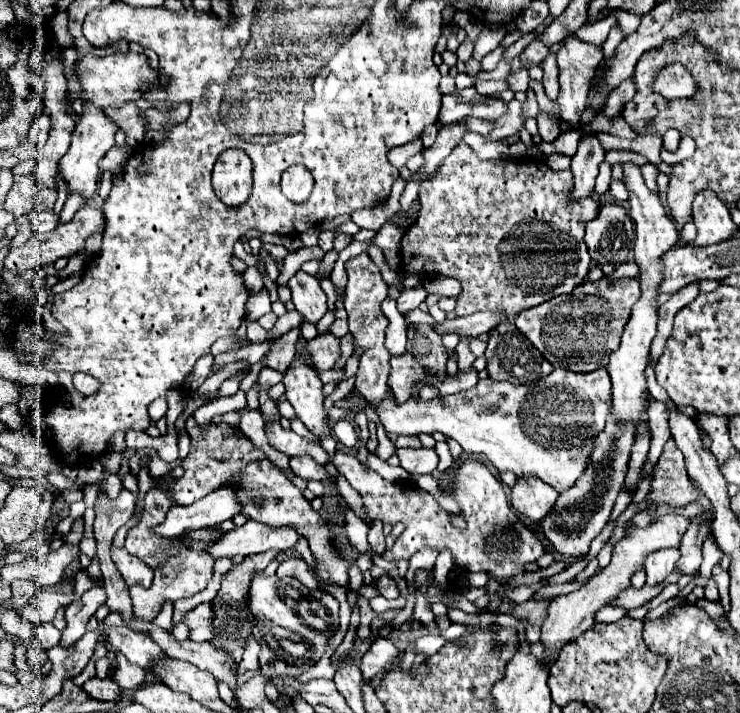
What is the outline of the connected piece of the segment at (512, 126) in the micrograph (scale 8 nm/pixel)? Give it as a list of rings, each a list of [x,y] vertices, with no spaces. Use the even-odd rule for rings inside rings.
[[[509,101],[507,103],[507,111],[495,121],[495,129],[487,135],[489,141],[503,141],[509,139],[511,135],[515,135],[525,123],[523,117],[523,103],[521,101]]]

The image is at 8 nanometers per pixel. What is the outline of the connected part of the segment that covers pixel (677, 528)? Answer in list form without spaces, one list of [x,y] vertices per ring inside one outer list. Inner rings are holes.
[[[667,513],[667,515],[659,517],[653,525],[649,525],[645,529],[637,529],[633,535],[623,537],[613,547],[611,563],[605,569],[599,569],[593,577],[589,577],[589,581],[583,583],[577,591],[571,591],[567,595],[559,595],[559,597],[551,599],[547,621],[543,623],[543,629],[541,629],[541,641],[549,647],[543,661],[551,663],[549,655],[553,651],[557,653],[565,643],[577,639],[583,631],[591,629],[593,623],[595,623],[597,611],[605,605],[611,605],[611,599],[615,599],[615,595],[619,595],[619,591],[623,591],[623,587],[631,585],[631,577],[637,571],[643,571],[643,559],[647,559],[647,555],[651,551],[659,551],[659,549],[667,549],[667,547],[679,547],[681,541],[683,541],[685,531],[689,529],[689,525],[691,525],[691,519],[687,519],[679,513]],[[563,625],[573,633],[563,633]]]

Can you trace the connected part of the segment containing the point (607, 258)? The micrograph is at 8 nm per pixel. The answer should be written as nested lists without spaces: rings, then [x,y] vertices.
[[[603,203],[599,215],[585,227],[585,243],[591,259],[599,265],[629,261],[635,227],[627,209],[617,203]]]

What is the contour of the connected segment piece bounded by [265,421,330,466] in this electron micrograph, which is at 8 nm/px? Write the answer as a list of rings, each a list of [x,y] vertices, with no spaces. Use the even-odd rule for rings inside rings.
[[[279,421],[271,423],[269,427],[265,427],[265,431],[267,431],[267,437],[269,437],[269,443],[277,451],[281,451],[281,453],[285,453],[289,457],[295,457],[295,455],[311,455],[317,463],[323,466],[330,460],[328,454],[323,451],[320,443],[311,443],[311,441],[295,435],[293,431],[281,429]]]

